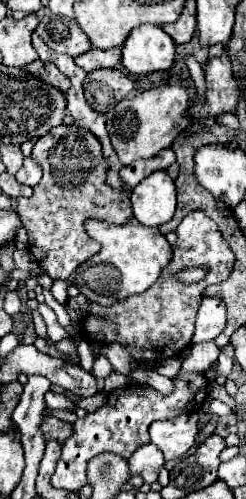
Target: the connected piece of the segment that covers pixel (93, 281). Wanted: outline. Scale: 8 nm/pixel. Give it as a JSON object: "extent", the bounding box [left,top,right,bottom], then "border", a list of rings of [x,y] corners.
{"extent":[71,218,171,306],"border":[[[95,218],[85,222],[85,230],[93,240],[99,240],[101,250],[87,262],[83,262],[79,270],[75,270],[71,280],[79,288],[79,292],[87,296],[87,300],[99,302],[101,306],[111,306],[133,294],[145,292],[161,276],[161,270],[171,260],[171,244],[157,228],[147,228],[141,224],[135,226],[131,222],[115,226],[111,222]]]}

